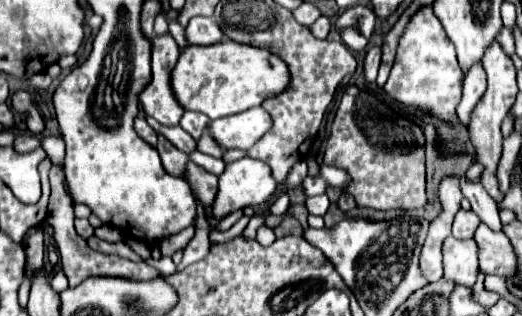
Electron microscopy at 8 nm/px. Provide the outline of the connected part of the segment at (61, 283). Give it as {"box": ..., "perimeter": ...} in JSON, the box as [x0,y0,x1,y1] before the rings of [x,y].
{"box":[50,266,68,292],"perimeter":[[[60,266],[54,270],[54,276],[52,276],[52,280],[50,280],[50,286],[52,286],[52,290],[56,290],[56,292],[60,292],[60,290],[64,290],[64,288],[68,286],[68,278],[64,276],[64,270],[62,270]]]}

